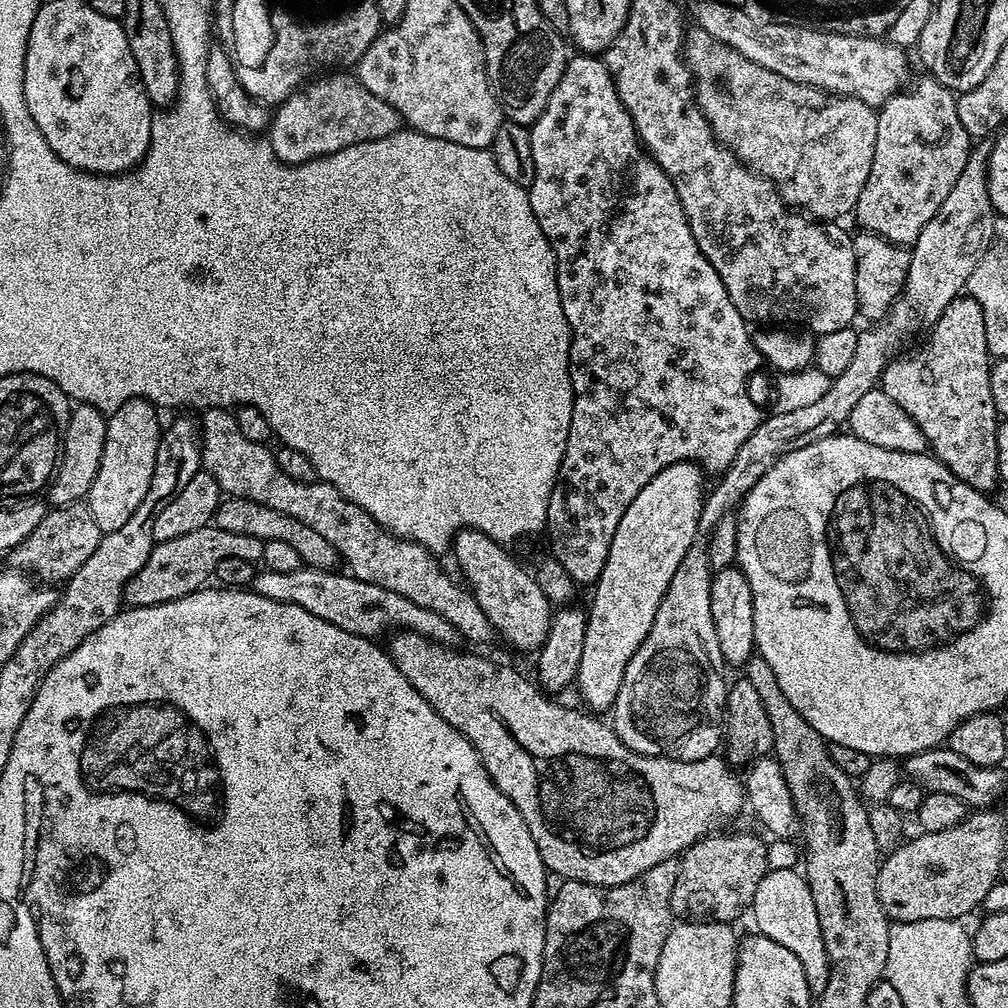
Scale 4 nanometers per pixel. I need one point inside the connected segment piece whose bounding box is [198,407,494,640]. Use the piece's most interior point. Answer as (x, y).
(245, 469)

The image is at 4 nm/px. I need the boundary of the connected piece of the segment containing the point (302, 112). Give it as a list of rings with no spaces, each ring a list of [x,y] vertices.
[[[328,74],[325,80],[305,83],[277,105],[268,141],[284,164],[304,164],[358,141],[377,140],[399,131],[399,116],[388,103],[365,91],[353,79],[343,80],[336,75],[340,74]]]

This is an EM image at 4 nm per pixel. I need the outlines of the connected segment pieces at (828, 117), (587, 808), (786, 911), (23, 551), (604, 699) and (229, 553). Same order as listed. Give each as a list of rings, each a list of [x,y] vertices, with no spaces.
[[[698,26],[693,27],[693,32],[691,29],[685,35],[682,55],[684,63],[688,66],[688,71],[692,73],[696,103],[706,113],[708,124],[712,127],[712,135],[725,148],[731,150],[740,163],[757,172],[759,176],[771,180],[776,185],[776,191],[784,199],[785,204],[821,222],[835,221],[840,218],[836,216],[844,216],[847,212],[849,215],[855,209],[858,194],[862,194],[862,186],[866,186],[866,178],[870,178],[870,166],[874,162],[874,142],[878,138],[878,122],[876,121],[878,112],[873,105],[862,102],[853,96],[837,96],[825,92],[823,88],[812,88],[809,84],[799,84],[790,78],[782,78],[782,74],[774,74],[774,70],[766,70],[762,66],[758,66],[758,62],[750,62],[750,58],[746,58],[741,52],[736,52],[718,42],[710,34],[706,34],[706,30],[702,30]]]
[[[397,631],[389,644],[386,644],[386,651],[389,658],[402,670],[406,682],[434,706],[434,710],[454,730],[461,732],[474,746],[474,750],[480,756],[480,761],[490,774],[494,786],[514,802],[518,814],[526,822],[534,842],[538,846],[538,854],[542,858],[545,869],[549,873],[557,872],[564,880],[584,880],[588,884],[601,884],[604,887],[612,887],[615,884],[625,884],[630,880],[636,880],[646,870],[658,866],[663,860],[670,860],[679,857],[684,849],[698,840],[703,840],[709,835],[712,823],[719,816],[732,816],[740,807],[746,804],[746,788],[738,777],[732,773],[733,765],[729,763],[723,755],[708,756],[701,755],[699,760],[672,760],[669,756],[643,756],[634,750],[630,750],[617,738],[615,731],[603,719],[593,718],[587,711],[576,708],[563,708],[560,704],[555,704],[555,699],[546,695],[531,679],[527,680],[520,672],[515,672],[512,668],[499,668],[496,664],[491,664],[488,660],[483,660],[480,656],[471,656],[468,652],[455,652],[455,647],[446,644],[435,644],[432,640],[427,640],[424,636],[419,636],[413,632]]]
[[[773,867],[758,884],[750,905],[750,913],[756,919],[761,933],[780,934],[776,932],[792,932],[790,947],[792,953],[800,959],[804,973],[808,979],[808,989],[814,994],[826,990],[830,975],[830,963],[827,950],[824,949],[822,926],[819,925],[818,910],[815,909],[814,898],[808,889],[808,882],[799,871],[791,872],[788,868]]]
[[[77,502],[53,507],[42,518],[42,522],[38,522],[34,534],[30,534],[30,538],[11,549],[11,567],[33,577],[41,576],[44,579],[41,581],[44,582],[67,582],[80,569],[82,562],[90,558],[90,554],[100,544],[101,535],[100,527],[94,522],[94,514],[90,514],[87,503]]]
[[[681,462],[671,464],[659,472],[638,494],[638,498],[630,502],[626,514],[622,514],[622,522],[618,522],[618,530],[614,530],[606,566],[594,585],[596,593],[592,596],[592,609],[589,607],[586,612],[586,643],[582,645],[582,662],[574,681],[574,688],[580,691],[584,699],[583,707],[593,713],[607,713],[615,704],[616,695],[622,686],[622,674],[626,672],[630,658],[650,630],[670,578],[674,578],[674,570],[678,570],[682,558],[697,543],[696,532],[700,528],[706,493],[700,489],[700,480],[695,471],[697,469],[691,463]]]
[[[215,526],[199,528],[190,534],[170,538],[161,544],[153,543],[152,552],[148,555],[142,570],[138,570],[138,574],[134,574],[134,578],[127,582],[127,603],[145,608],[189,596],[191,592],[201,591],[213,579],[218,562],[222,562],[222,558],[246,558],[260,562],[263,549],[264,541],[256,536],[230,534],[230,530],[222,530]]]

